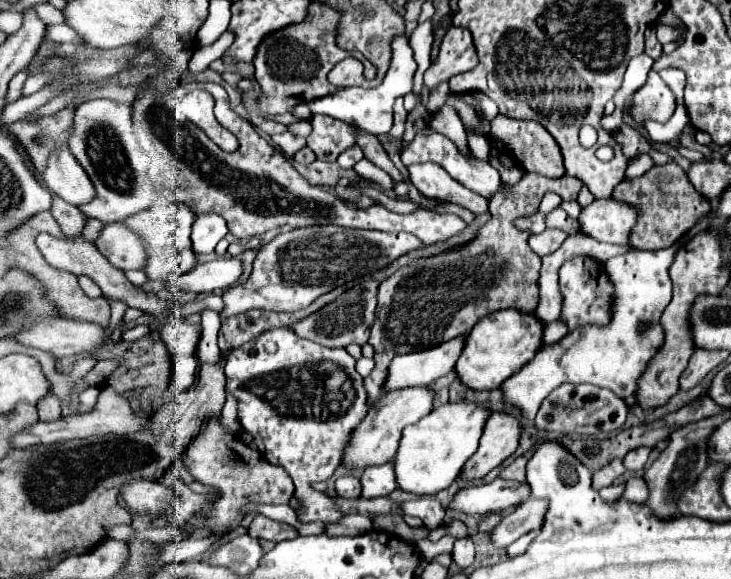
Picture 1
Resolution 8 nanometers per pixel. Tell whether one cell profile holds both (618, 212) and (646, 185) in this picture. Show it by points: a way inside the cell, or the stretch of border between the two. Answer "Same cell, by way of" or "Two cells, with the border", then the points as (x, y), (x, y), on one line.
Two cells, with the border (612, 196), (615, 200), (623, 201), (627, 204), (633, 205), (638, 210), (638, 222), (637, 225), (634, 227), (632, 234), (630, 235), (631, 246)

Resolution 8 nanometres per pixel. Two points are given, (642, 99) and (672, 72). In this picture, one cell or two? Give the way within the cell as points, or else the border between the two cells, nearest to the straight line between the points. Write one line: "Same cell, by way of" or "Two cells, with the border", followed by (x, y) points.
Two cells, with the border (659, 72), (660, 77), (662, 77), (662, 79), (666, 82), (666, 85), (668, 85), (668, 87), (672, 90), (672, 93), (675, 95), (675, 100)

